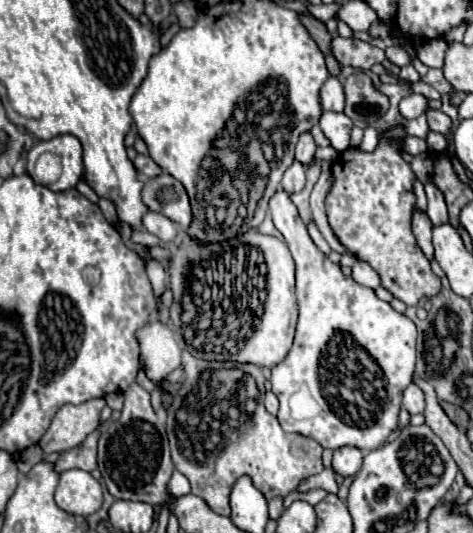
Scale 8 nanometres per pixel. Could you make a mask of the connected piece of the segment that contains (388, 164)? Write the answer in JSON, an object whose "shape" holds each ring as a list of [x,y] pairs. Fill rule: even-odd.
{"shape":[[[402,127],[386,131],[372,153],[346,149],[332,163],[334,185],[326,195],[326,215],[332,231],[348,253],[370,263],[382,277],[382,285],[406,305],[420,305],[440,289],[440,279],[430,269],[430,261],[412,235],[412,211],[416,197],[412,193],[414,173],[402,159]]]}

